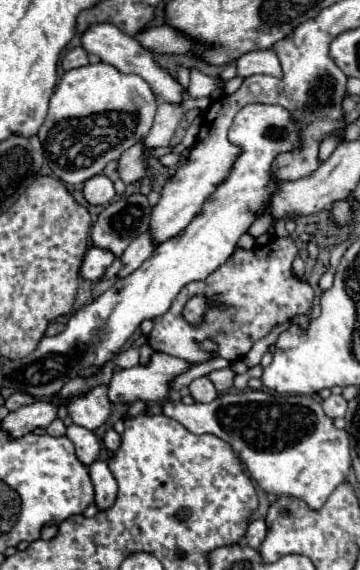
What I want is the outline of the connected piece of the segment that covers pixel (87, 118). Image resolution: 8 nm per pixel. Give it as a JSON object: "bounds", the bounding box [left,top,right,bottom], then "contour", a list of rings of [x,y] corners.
{"bounds":[37,62,155,184],"contour":[[[103,62],[73,68],[59,80],[47,118],[37,132],[45,150],[45,162],[65,184],[81,184],[97,176],[107,162],[117,160],[139,138],[147,136],[155,110],[155,94],[141,76],[121,74]]]}

